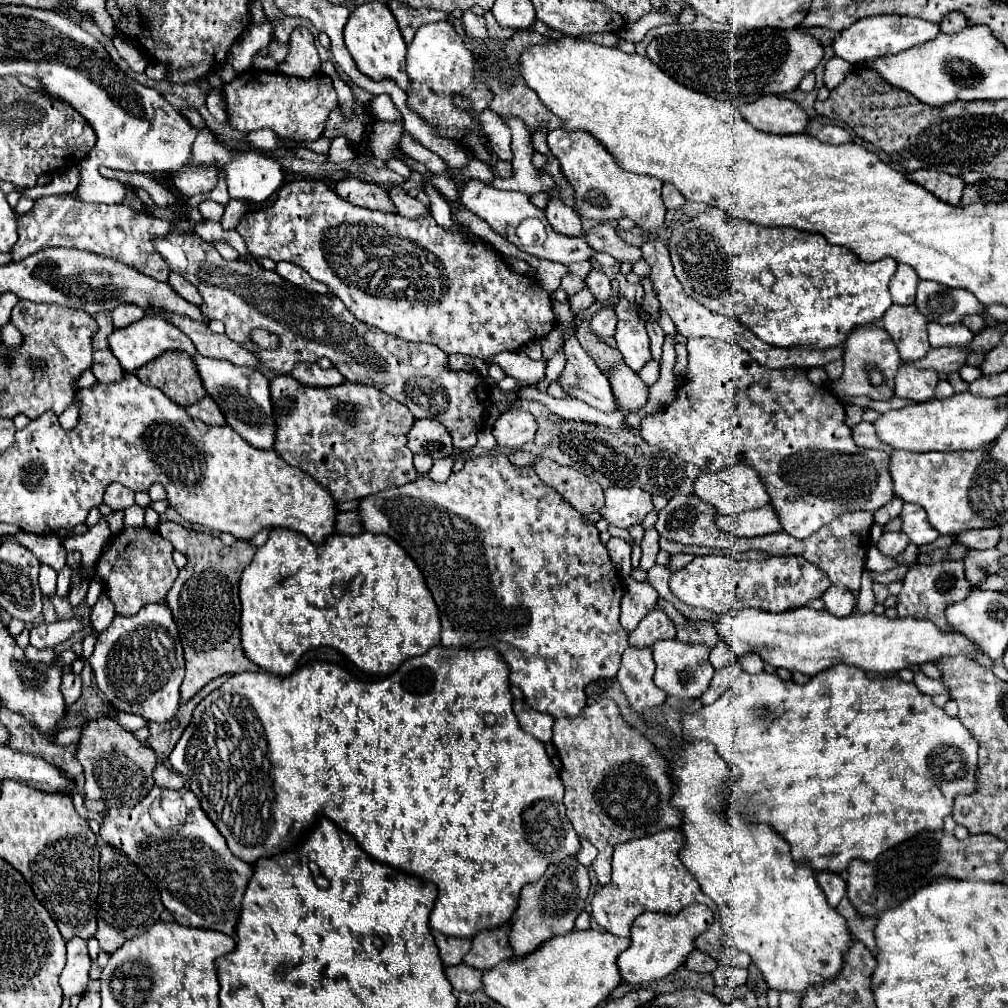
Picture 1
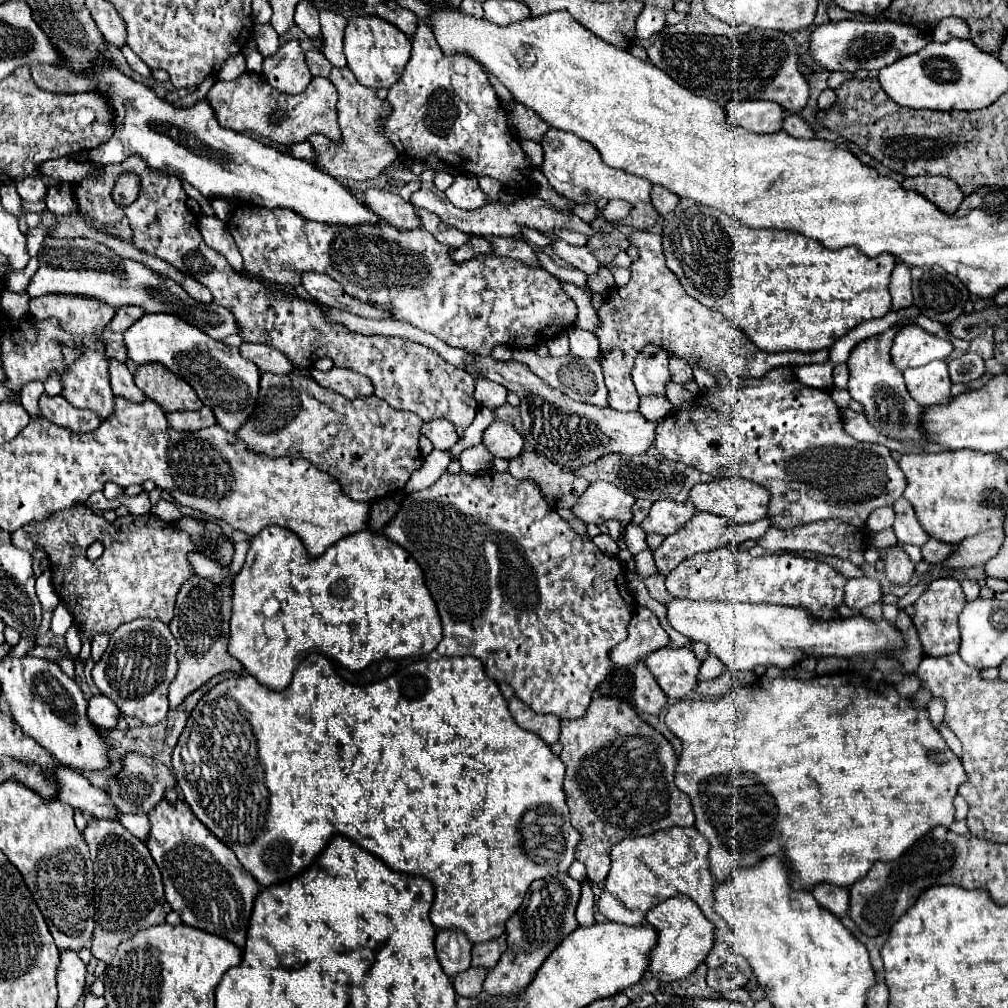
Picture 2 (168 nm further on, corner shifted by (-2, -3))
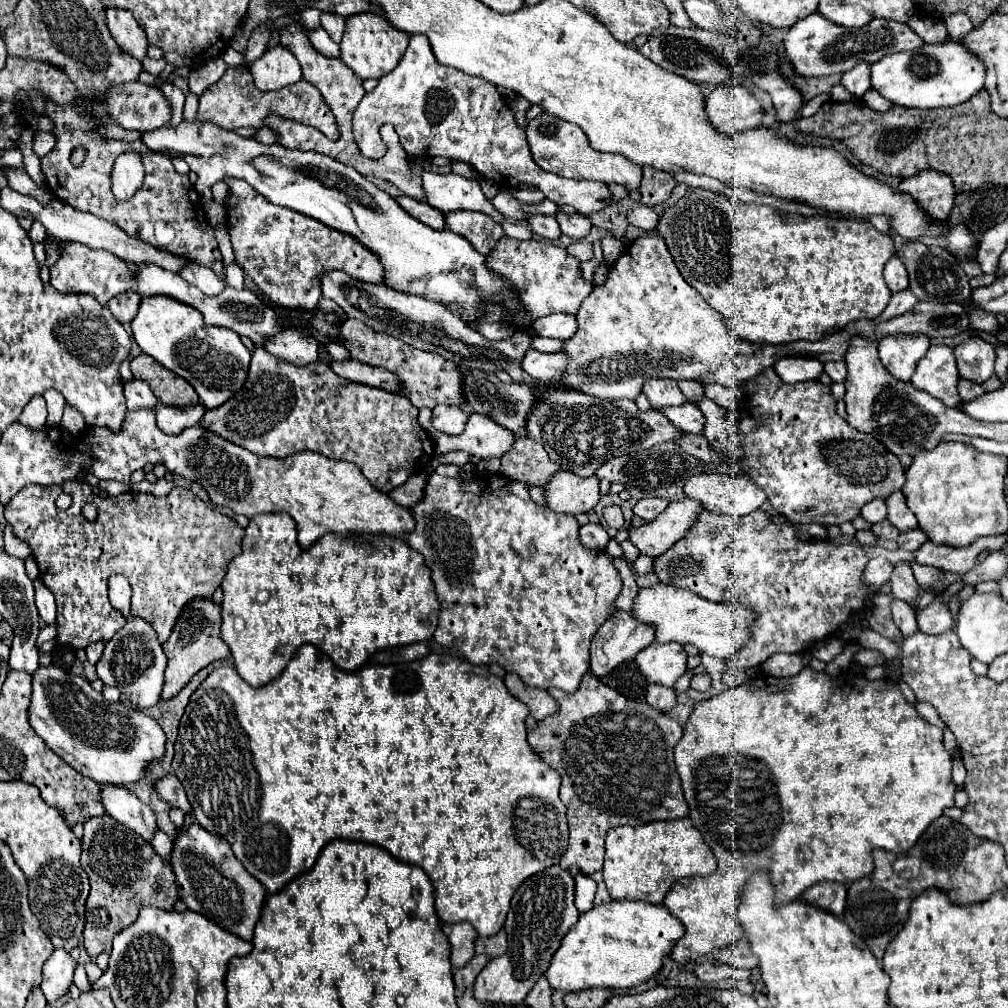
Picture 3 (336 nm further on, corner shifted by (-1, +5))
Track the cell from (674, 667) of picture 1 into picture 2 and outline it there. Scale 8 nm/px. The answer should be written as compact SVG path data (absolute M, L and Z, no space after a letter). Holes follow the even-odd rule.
M662 647L646 657L646 665L670 699L686 697L698 687L702 661L690 647Z

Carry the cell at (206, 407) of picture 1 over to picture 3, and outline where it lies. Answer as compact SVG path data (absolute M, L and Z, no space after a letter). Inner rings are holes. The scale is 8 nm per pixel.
M157 405L155 409L155 419L157 427L167 433L167 435L179 435L185 427L197 425L199 419L203 417L205 409L203 405L193 405L185 409L173 409L169 405Z

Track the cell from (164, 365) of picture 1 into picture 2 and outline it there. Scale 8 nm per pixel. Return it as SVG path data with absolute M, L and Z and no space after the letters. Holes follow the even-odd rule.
M162 363L140 365L134 381L146 393L146 397L162 405L166 413L198 411L202 407L196 391L186 381L182 381L180 375L172 373Z

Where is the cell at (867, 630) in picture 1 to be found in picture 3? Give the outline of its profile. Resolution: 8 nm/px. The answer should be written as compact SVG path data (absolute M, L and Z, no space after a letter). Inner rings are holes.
M653 585L643 587L637 591L637 597L633 599L631 617L655 627L655 641L657 643L691 643L701 653L709 653L717 659L729 657L739 645L743 645L749 637L751 625L753 625L753 609L733 603L733 605L721 605L713 601L705 601L693 593L679 591L671 585Z

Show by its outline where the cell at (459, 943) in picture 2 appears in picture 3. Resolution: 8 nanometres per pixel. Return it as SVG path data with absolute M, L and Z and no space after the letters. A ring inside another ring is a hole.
M469 923L443 925L443 931L451 943L451 965L453 965L453 969L465 967L471 961L471 957L475 955L477 931Z

